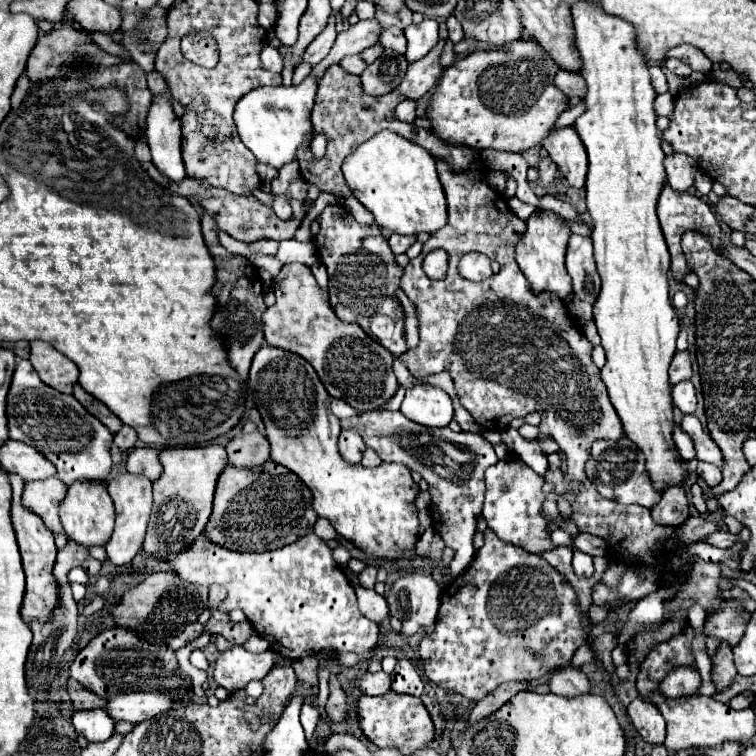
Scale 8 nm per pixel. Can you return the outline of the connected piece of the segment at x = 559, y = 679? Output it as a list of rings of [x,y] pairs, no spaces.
[[[568,666],[568,668],[554,670],[548,680],[548,686],[550,686],[550,692],[572,698],[578,694],[586,694],[590,690],[590,680],[580,668]]]

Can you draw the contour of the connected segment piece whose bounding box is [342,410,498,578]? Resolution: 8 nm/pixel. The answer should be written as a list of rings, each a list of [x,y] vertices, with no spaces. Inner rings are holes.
[[[390,410],[364,412],[356,418],[344,420],[342,428],[356,428],[364,444],[374,448],[384,462],[400,462],[408,470],[420,472],[420,476],[430,484],[430,512],[434,516],[434,530],[442,536],[446,546],[454,550],[454,558],[448,566],[452,578],[460,576],[474,558],[472,538],[476,532],[476,516],[482,512],[486,491],[484,470],[498,462],[494,446],[480,434],[452,432],[450,428],[428,428],[410,422],[400,412]]]

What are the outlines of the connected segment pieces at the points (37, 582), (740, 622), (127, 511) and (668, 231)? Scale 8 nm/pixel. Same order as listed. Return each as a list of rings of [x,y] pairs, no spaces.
[[[8,474],[10,484],[12,484],[12,526],[16,532],[18,548],[22,554],[22,566],[26,574],[26,594],[22,602],[22,616],[24,620],[44,620],[50,616],[52,608],[58,604],[58,584],[52,576],[52,568],[56,562],[56,544],[52,532],[44,526],[42,518],[38,514],[32,514],[28,508],[22,504],[22,490],[24,490],[24,480],[18,474]]]
[[[720,610],[712,616],[706,618],[704,624],[704,634],[708,636],[706,640],[706,648],[708,654],[712,654],[716,650],[718,642],[728,642],[730,646],[736,646],[736,642],[740,642],[740,636],[746,630],[746,624],[750,620],[750,612],[744,610]]]
[[[124,472],[108,482],[108,494],[112,496],[114,506],[116,506],[116,528],[110,542],[104,548],[108,552],[108,560],[120,566],[120,564],[128,564],[142,548],[148,518],[152,512],[152,484],[142,474]]]
[[[668,184],[664,186],[660,198],[658,198],[658,218],[660,218],[660,226],[662,226],[662,232],[664,232],[664,238],[666,238],[666,244],[668,244],[668,250],[670,250],[670,256],[672,256],[672,266],[670,266],[670,274],[676,282],[682,282],[686,274],[690,274],[688,270],[688,264],[684,262],[684,252],[680,248],[680,236],[684,234],[684,230],[688,228],[694,228],[702,234],[706,234],[714,246],[716,252],[722,252],[720,246],[722,246],[722,230],[720,230],[720,224],[712,212],[712,208],[702,202],[698,196],[694,194],[686,194],[686,192],[674,192]]]

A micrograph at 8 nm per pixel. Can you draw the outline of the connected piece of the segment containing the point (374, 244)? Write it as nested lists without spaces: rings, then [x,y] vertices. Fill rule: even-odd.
[[[326,206],[324,212],[318,216],[318,224],[320,232],[314,238],[314,246],[318,248],[318,258],[322,260],[330,276],[328,294],[332,310],[342,322],[356,322],[360,328],[366,330],[370,338],[380,342],[392,354],[404,354],[408,350],[404,344],[404,312],[394,296],[394,290],[400,284],[402,268],[396,264],[386,240],[382,240],[380,228],[376,224],[360,226],[342,206]],[[378,314],[384,314],[394,322],[392,340],[378,340],[372,334],[372,320]]]

